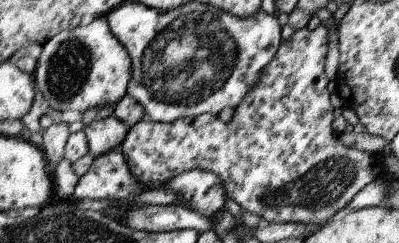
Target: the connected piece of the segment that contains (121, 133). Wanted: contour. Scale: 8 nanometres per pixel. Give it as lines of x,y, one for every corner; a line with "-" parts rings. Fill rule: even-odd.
113,117
91,121
83,127
87,137
88,152
94,157
109,153
113,147
120,147
127,138
130,127

